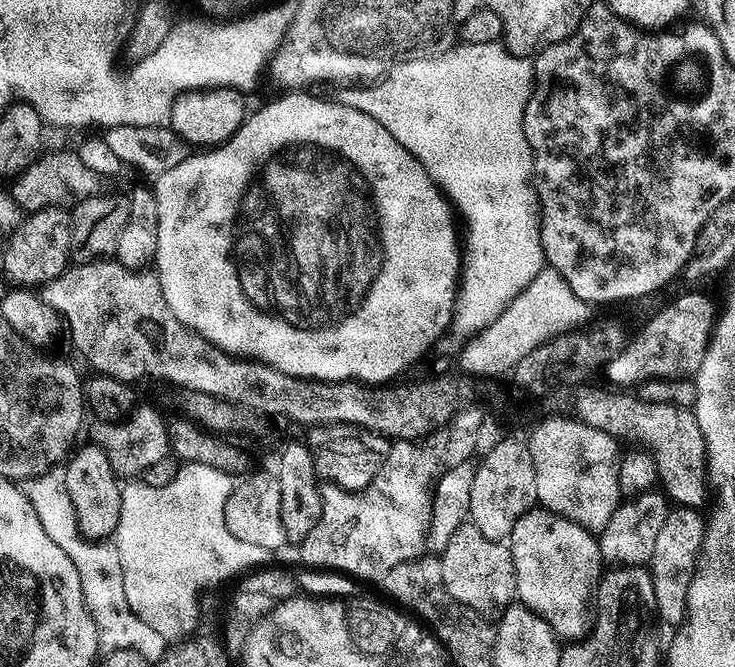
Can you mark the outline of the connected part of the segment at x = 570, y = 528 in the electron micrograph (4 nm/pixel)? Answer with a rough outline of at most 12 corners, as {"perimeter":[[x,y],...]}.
{"perimeter":[[537,506],[514,522],[519,603],[583,640],[599,539]]}

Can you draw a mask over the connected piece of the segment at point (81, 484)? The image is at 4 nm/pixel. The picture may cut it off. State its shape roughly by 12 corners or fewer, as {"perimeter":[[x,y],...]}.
{"perimeter":[[100,445],[77,447],[64,468],[81,535],[115,533],[122,484]]}

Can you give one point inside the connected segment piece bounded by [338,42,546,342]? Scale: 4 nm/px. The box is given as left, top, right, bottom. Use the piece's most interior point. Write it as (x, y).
(461, 113)

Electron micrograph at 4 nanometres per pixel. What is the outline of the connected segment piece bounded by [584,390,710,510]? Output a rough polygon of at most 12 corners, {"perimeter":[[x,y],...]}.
{"perimeter":[[617,390],[592,426],[648,452],[669,501],[709,499],[692,408]]}

